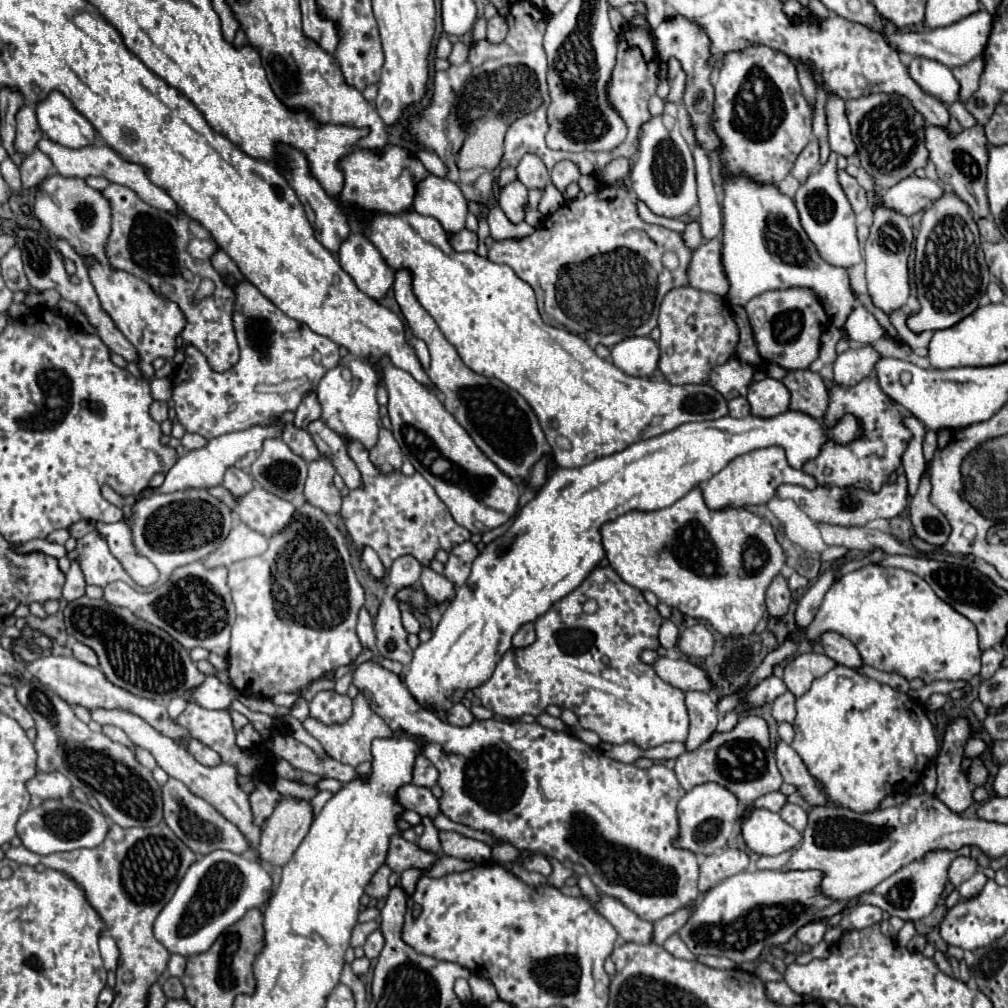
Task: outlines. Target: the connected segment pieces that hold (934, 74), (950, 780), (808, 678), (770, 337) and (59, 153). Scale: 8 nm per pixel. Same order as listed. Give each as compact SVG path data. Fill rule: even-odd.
M916 58L908 64L908 72L924 92L936 96L944 104L958 100L960 84L944 64L938 64L936 60Z
M956 718L946 726L944 732L944 742L942 742L942 750L936 758L936 772L938 772L938 786L936 786L936 796L952 810L952 812L964 812L972 802L972 792L978 786L984 786L988 780L988 768L984 766L982 758L972 758L972 764L968 766L968 770L962 770L962 758L964 758L964 746L970 740L972 728L968 718Z
M808 652L808 654L800 654L800 656L796 656L794 660L790 660L786 666L784 666L784 684L786 684L786 688L794 694L794 696L802 696L808 688L810 688L810 684L812 684L812 680L814 678L818 678L818 676L822 676L822 674L826 674L828 670L832 670L834 666L838 666L838 664L834 664L834 660L830 660L826 654L816 654L816 652Z
M788 288L764 292L760 296L754 296L754 300L750 300L744 308L748 312L748 320L762 360L770 360L770 364L794 372L810 368L810 364L818 358L820 334L830 320L812 290Z
M42 138L42 140L38 142L38 150L42 150L42 152L52 160L52 164L54 164L56 170L58 170L58 174L62 174L62 176L76 176L76 178L84 178L84 176L86 176L86 178L88 178L88 176L104 176L104 178L108 178L110 182L116 182L116 184L122 184L122 186L132 188L144 202L152 204L152 206L158 208L158 210L166 210L166 212L176 212L176 210L178 210L178 206L174 204L174 200L172 200L162 188L154 186L154 184L148 180L148 176L146 176L146 172L144 172L142 166L130 164L130 162L122 160L122 158L120 158L110 146L106 146L106 144L72 150L72 148L60 146L58 142L52 142L52 140L48 140L48 138Z

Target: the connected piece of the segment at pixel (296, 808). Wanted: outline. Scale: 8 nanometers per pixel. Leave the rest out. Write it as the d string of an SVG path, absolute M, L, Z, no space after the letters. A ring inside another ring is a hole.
M280 796L268 824L262 828L260 858L272 866L284 866L300 842L304 840L314 820L312 804L294 796Z

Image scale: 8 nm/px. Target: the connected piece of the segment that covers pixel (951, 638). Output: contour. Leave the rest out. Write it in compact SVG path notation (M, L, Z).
M866 564L860 570L854 570L842 576L832 588L826 592L824 602L814 618L814 622L806 630L808 640L816 640L820 632L834 630L848 638L860 652L864 664L874 666L882 672L896 672L906 680L922 678L924 682L934 680L972 680L980 672L980 646L976 626L958 614L952 606L942 602L930 584L920 576L900 570L886 568L880 564Z

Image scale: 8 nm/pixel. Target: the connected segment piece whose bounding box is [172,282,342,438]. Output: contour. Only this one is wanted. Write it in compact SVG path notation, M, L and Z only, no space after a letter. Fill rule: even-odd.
M242 282L234 286L236 292L236 306L234 306L234 326L236 336L240 344L240 362L232 366L228 372L216 372L208 364L206 356L198 352L194 346L186 346L184 354L186 360L180 364L180 368L174 372L172 386L174 386L174 404L178 422L186 428L186 432L202 434L204 438L222 436L228 432L246 430L254 424L267 424L276 422L286 411L295 412L308 390L314 390L320 378L334 366L342 362L338 354L338 346L328 340L326 336L314 334L306 324L286 316L282 310L278 310L266 296L258 292L258 288L250 282Z

